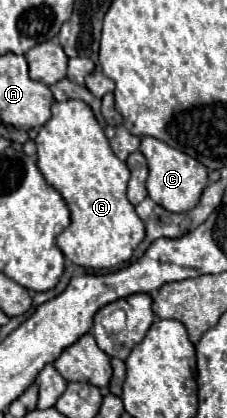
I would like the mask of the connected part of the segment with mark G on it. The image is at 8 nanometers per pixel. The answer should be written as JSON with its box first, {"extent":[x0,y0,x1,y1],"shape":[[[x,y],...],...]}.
{"extent":[35,100,145,270],"shape":[[[83,100],[53,102],[51,112],[53,116],[39,130],[35,144],[37,144],[37,168],[41,170],[47,184],[63,196],[71,212],[71,224],[57,236],[57,246],[61,248],[65,258],[69,258],[73,264],[79,264],[83,268],[105,270],[105,268],[121,266],[131,258],[133,250],[145,236],[145,226],[125,196],[127,182],[129,182],[129,168],[113,154],[103,128],[99,126],[95,114]]]}

